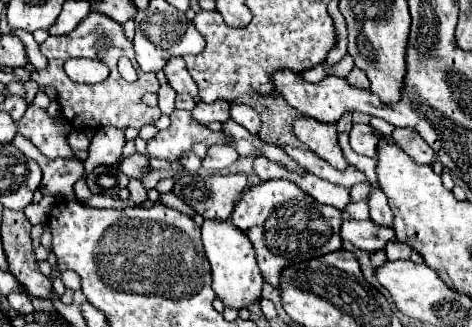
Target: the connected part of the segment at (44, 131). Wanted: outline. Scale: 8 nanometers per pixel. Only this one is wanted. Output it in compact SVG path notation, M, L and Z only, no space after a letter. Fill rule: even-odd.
M34 104L28 106L18 122L18 134L28 138L46 158L74 158L72 148L66 142L70 132L72 126L50 118L46 110Z

